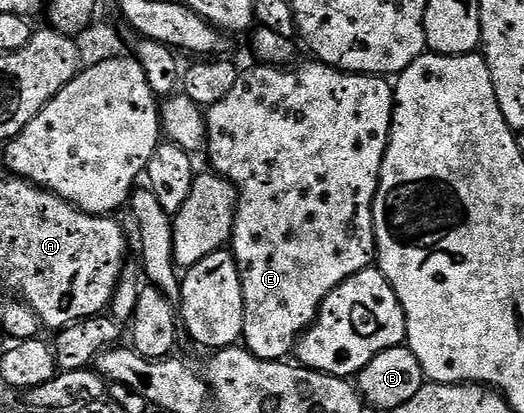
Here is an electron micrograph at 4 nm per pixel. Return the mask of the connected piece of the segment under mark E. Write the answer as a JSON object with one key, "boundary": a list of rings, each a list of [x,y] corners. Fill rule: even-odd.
{"boundary":[[[262,63],[256,64],[256,69],[251,69],[244,72],[237,79],[237,87],[233,87],[233,91],[229,95],[225,95],[225,99],[221,99],[221,103],[210,106],[206,110],[207,114],[207,143],[205,146],[206,152],[211,152],[210,168],[216,174],[226,177],[238,189],[238,210],[235,213],[234,232],[230,238],[230,248],[235,255],[235,262],[239,264],[239,274],[241,275],[241,283],[243,284],[243,335],[241,338],[242,344],[253,355],[257,355],[266,361],[281,361],[290,358],[293,350],[298,346],[299,338],[303,336],[308,327],[313,324],[315,317],[319,314],[319,308],[323,305],[323,301],[332,291],[338,289],[341,283],[345,283],[345,279],[349,279],[353,275],[357,275],[362,269],[372,268],[373,262],[376,260],[375,252],[375,228],[373,227],[373,203],[377,195],[377,187],[379,186],[379,176],[381,175],[381,163],[385,159],[385,151],[387,144],[391,138],[391,127],[395,120],[395,90],[392,82],[383,75],[372,75],[370,73],[342,73],[340,69],[332,69],[329,65],[322,63],[314,63],[315,65],[303,65],[300,69],[296,67],[276,67],[274,65],[265,65]]]}

